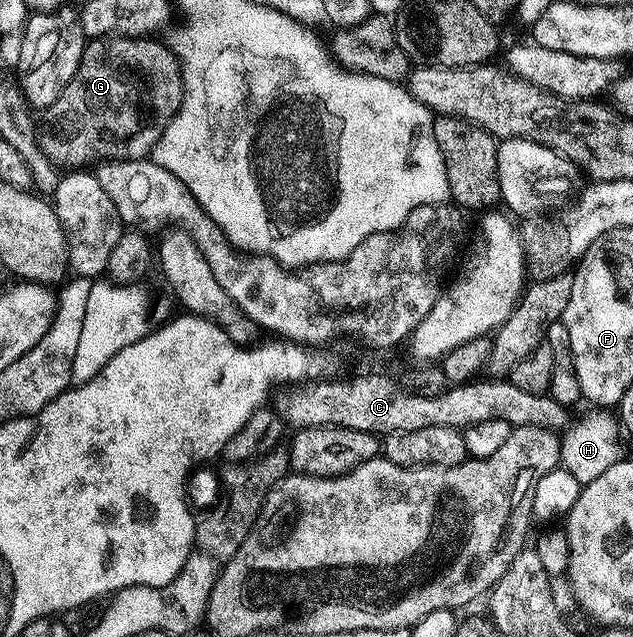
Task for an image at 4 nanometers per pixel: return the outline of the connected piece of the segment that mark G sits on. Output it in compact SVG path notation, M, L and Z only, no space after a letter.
M100 37L85 42L78 70L56 103L41 114L40 142L44 155L55 166L90 167L93 161L137 163L151 156L164 127L178 114L182 105L182 70L180 62L158 39L137 37Z

